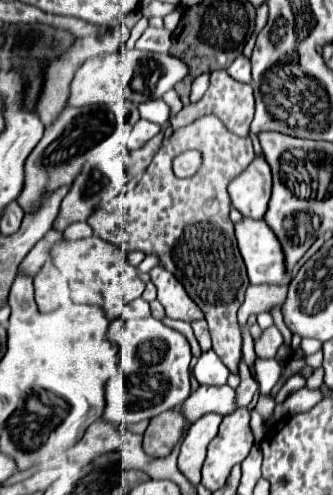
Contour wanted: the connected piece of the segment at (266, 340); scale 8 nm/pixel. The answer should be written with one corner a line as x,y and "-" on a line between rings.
276,307
276,309
272,311
272,317
274,317
274,325
268,327
258,341
254,341
254,351
256,351
256,355
262,357
262,359
272,359
272,357
278,353
280,345
284,343
284,341
282,341
282,333
278,331
278,329
284,325
280,307

